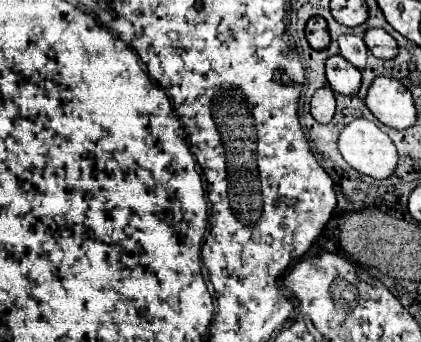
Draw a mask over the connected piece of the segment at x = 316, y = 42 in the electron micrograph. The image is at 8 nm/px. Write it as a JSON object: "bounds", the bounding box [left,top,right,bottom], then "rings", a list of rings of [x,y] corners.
{"bounds":[306,16,330,50],"rings":[[[320,16],[310,18],[308,24],[306,24],[306,38],[308,38],[308,44],[314,50],[328,48],[328,44],[330,44],[330,32],[328,32],[326,20],[320,18]]]}

